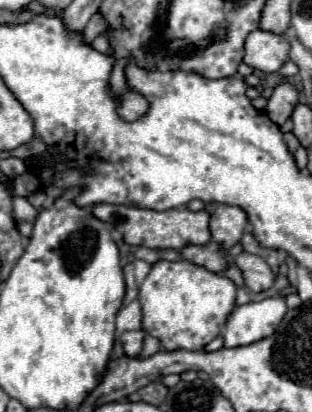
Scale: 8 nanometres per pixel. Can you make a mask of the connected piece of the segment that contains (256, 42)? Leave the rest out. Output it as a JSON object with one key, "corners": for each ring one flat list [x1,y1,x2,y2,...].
{"corners":[[253,31,245,41,243,63,263,73,277,73,289,59,289,41,267,31]]}

